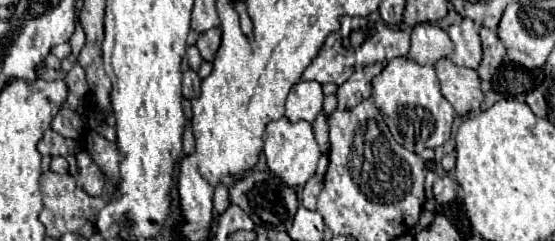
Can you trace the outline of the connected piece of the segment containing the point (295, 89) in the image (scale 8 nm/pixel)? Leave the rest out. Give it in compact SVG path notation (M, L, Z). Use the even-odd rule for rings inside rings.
M298 82L292 86L286 100L286 118L290 122L312 122L322 110L322 86L318 82Z

